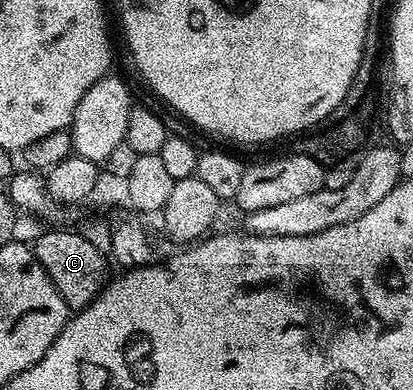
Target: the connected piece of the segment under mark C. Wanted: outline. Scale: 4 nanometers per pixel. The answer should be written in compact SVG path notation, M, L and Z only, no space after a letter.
M45 231L32 244L39 265L51 277L55 289L63 297L70 310L81 310L93 302L101 293L105 280L106 256L91 242L88 234L77 231Z

